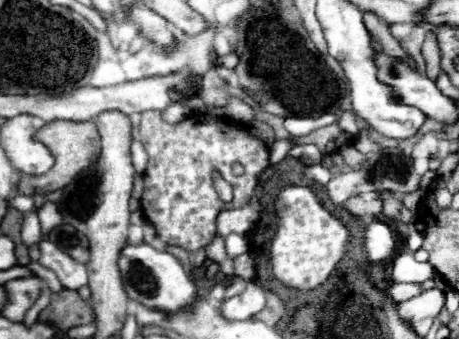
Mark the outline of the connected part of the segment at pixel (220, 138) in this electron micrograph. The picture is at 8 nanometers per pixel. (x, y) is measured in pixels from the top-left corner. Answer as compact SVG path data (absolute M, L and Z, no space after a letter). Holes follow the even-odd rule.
M148 110L142 112L140 120L140 130L138 138L144 144L144 150L148 154L148 166L144 172L144 194L140 198L140 206L144 210L144 216L148 222L154 224L158 238L166 244L174 244L184 248L186 252L196 252L200 248L206 248L214 238L216 238L216 218L222 210L232 210L232 208L242 208L250 202L254 196L252 184L258 184L258 176L262 174L264 166L270 162L270 152L268 146L262 138L254 136L250 132L248 124L240 124L228 118L218 118L218 120L204 120L200 114L188 116L178 124L170 124L162 118L160 112ZM234 162L244 166L244 174L236 176L232 172ZM212 170L218 170L224 180L228 180L234 188L234 198L230 202L222 202L212 186Z

